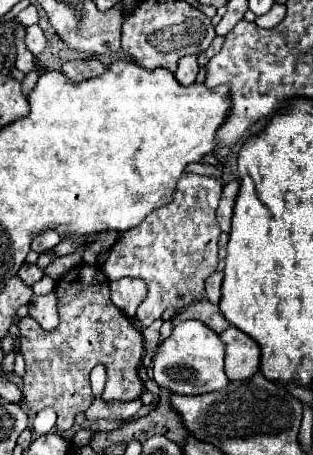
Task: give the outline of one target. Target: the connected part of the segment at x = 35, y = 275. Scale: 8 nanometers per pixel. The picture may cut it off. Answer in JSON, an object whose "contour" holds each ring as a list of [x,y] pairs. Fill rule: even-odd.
{"contour":[[[24,263],[24,265],[20,267],[20,271],[18,271],[18,277],[20,277],[24,283],[32,285],[32,283],[36,283],[36,281],[40,281],[40,279],[44,277],[44,269],[40,269],[38,265],[32,265],[32,263]]]}

